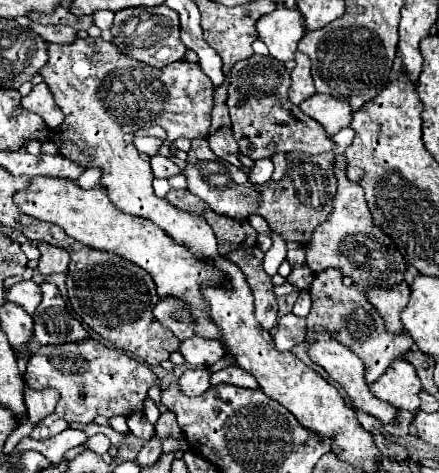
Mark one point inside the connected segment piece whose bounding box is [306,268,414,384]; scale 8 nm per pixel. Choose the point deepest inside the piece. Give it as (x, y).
(344, 311)

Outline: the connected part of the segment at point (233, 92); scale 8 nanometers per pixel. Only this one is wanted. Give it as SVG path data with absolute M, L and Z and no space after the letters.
M250 56L238 62L230 72L230 96L228 108L232 118L232 132L238 148L252 160L270 158L278 152L310 152L320 154L334 150L334 142L326 136L324 128L316 120L304 116L298 106L288 100L290 72L272 56Z

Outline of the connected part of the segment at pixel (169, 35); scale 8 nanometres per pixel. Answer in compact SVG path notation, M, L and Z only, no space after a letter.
M164 4L154 6L154 8L138 6L138 8L118 10L114 14L114 24L110 32L112 32L112 44L118 46L118 50L124 56L130 56L132 60L144 62L152 68L164 68L176 60L182 60L186 52L186 46L180 42L178 14Z

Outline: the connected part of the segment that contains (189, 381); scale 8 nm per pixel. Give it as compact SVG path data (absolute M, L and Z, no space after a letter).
M190 368L180 376L178 388L186 396L200 396L210 388L210 372L206 368Z

